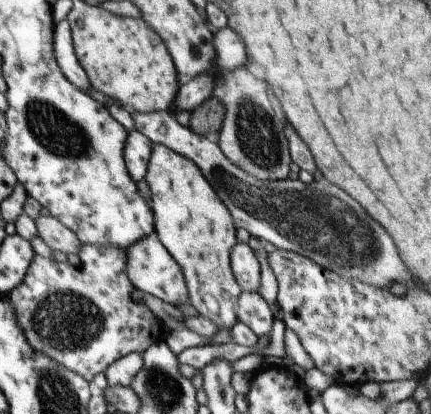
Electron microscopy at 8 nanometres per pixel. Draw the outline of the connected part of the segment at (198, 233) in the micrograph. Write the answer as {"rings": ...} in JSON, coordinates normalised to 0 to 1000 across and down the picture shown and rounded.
{"rings":[[[353,348],[350,360],[334,435],[348,461],[343,488],[353,510],[357,560],[425,662],[436,729],[464,763],[480,766],[499,780],[506,795],[534,795],[550,775],[548,727],[559,705],[534,647],[534,606],[548,585],[548,551],[536,517],[448,391],[383,350]]]}

